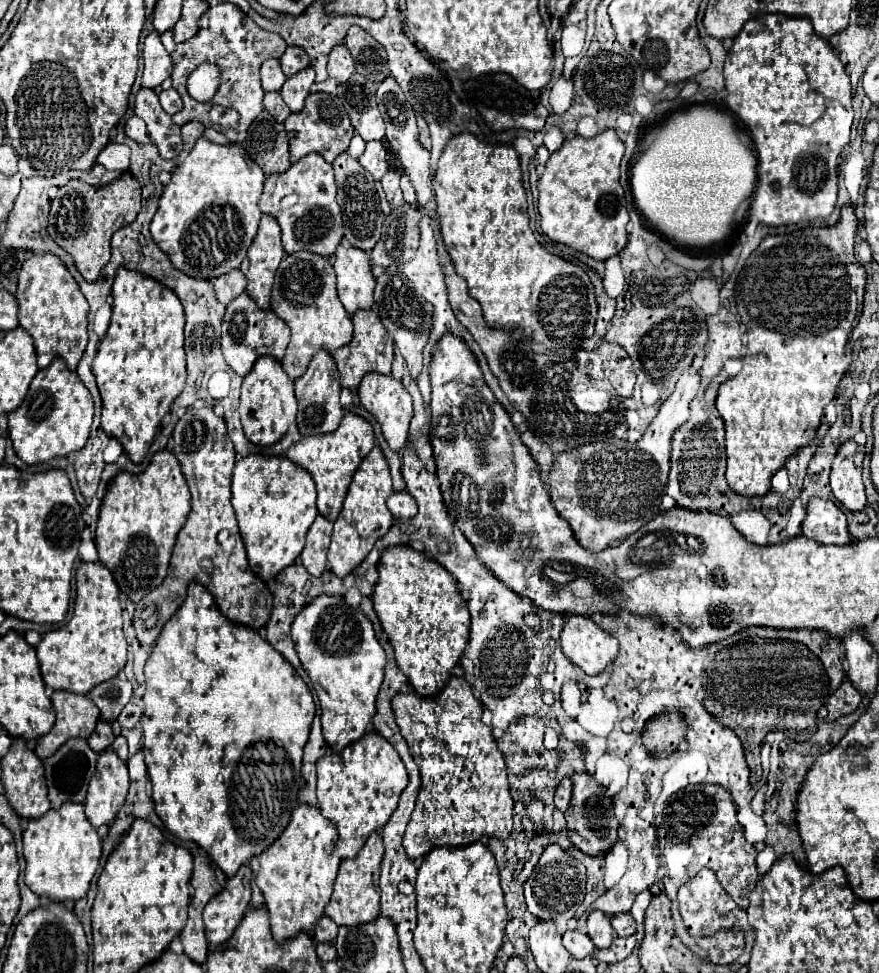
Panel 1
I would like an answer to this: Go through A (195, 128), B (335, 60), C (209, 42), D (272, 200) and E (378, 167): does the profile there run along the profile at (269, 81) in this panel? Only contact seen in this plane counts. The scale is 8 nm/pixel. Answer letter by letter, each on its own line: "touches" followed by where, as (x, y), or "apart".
A: apart
B: apart
C: touches (259, 72)
D: apart
E: apart

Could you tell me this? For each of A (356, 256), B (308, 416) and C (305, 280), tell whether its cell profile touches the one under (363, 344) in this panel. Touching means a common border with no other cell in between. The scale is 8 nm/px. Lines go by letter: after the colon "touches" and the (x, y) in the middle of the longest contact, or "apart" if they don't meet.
A: touches (362, 309)
B: touches (336, 370)
C: touches (351, 338)

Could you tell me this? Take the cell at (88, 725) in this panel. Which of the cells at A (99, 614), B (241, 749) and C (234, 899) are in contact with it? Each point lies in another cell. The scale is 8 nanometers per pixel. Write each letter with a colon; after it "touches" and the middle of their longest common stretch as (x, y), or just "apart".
A: touches (71, 692)
B: apart
C: apart

